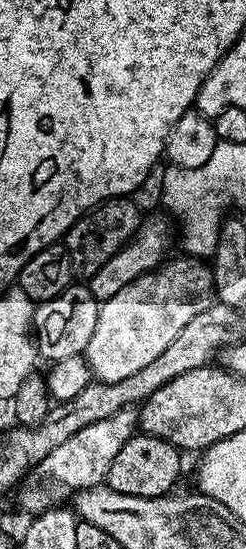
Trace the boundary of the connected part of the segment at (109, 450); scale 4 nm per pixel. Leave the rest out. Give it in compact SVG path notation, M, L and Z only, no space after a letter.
M134 408L116 412L116 416L108 416L108 420L96 420L96 424L80 428L76 436L68 436L60 448L52 448L52 452L48 452L48 456L38 463L36 474L58 490L77 492L101 486L108 476L108 468L112 468L112 460L116 460L116 452L124 448L126 441L134 437L138 429L138 410Z

